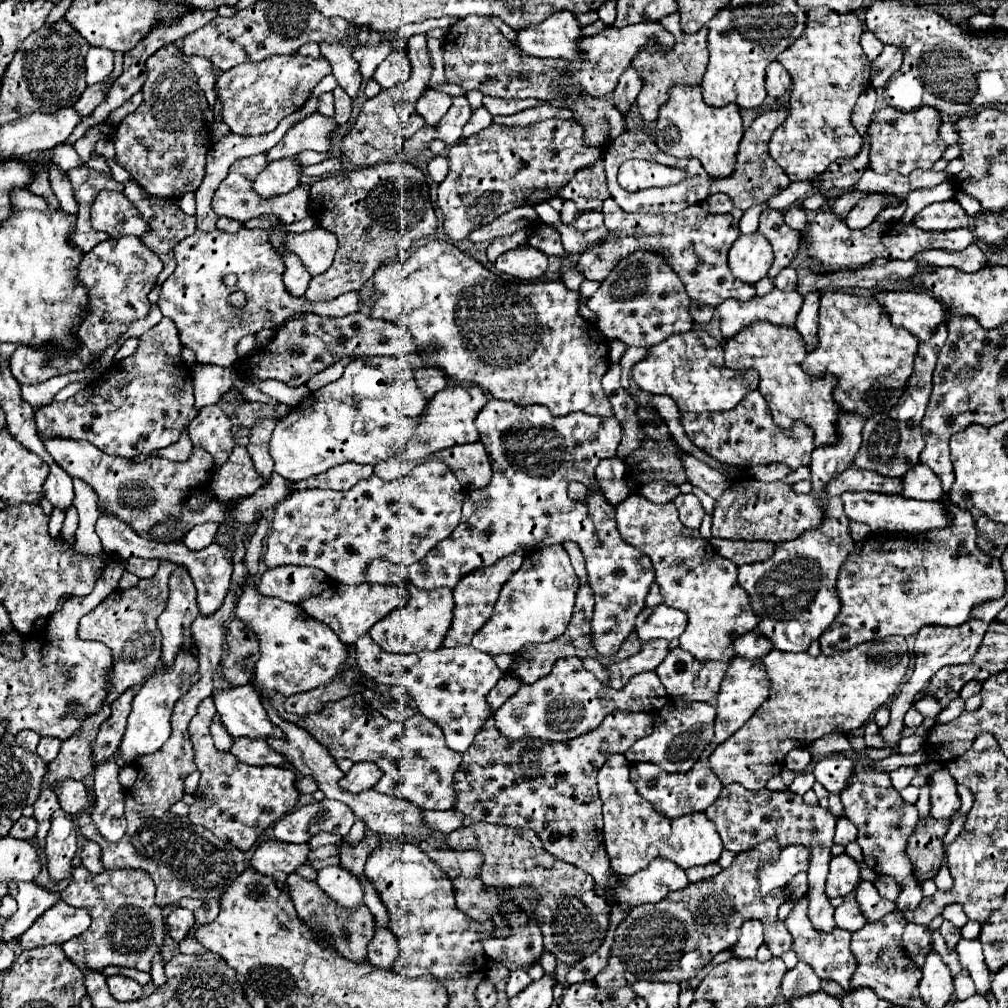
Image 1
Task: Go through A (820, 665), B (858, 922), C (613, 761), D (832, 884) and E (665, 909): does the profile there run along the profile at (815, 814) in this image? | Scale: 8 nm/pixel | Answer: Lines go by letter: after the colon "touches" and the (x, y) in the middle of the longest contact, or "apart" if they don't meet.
A: touches (743, 786)
B: touches (833, 918)
C: touches (716, 829)
D: touches (827, 878)
E: touches (759, 843)

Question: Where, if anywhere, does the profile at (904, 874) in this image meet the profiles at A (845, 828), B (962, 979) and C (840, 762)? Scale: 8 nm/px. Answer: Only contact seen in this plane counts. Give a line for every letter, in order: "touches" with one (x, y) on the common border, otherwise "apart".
A: touches (854, 825)
B: apart
C: touches (850, 778)

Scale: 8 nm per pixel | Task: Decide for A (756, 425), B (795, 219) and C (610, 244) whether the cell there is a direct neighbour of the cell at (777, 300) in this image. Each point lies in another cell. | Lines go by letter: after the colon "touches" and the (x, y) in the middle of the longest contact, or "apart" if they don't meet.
A: apart
B: apart
C: touches (736, 299)

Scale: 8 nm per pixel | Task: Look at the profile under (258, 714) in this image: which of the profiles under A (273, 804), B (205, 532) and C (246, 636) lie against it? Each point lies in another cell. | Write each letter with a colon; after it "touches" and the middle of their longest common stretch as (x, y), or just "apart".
A: touches (214, 707)
B: apart
C: touches (240, 685)

